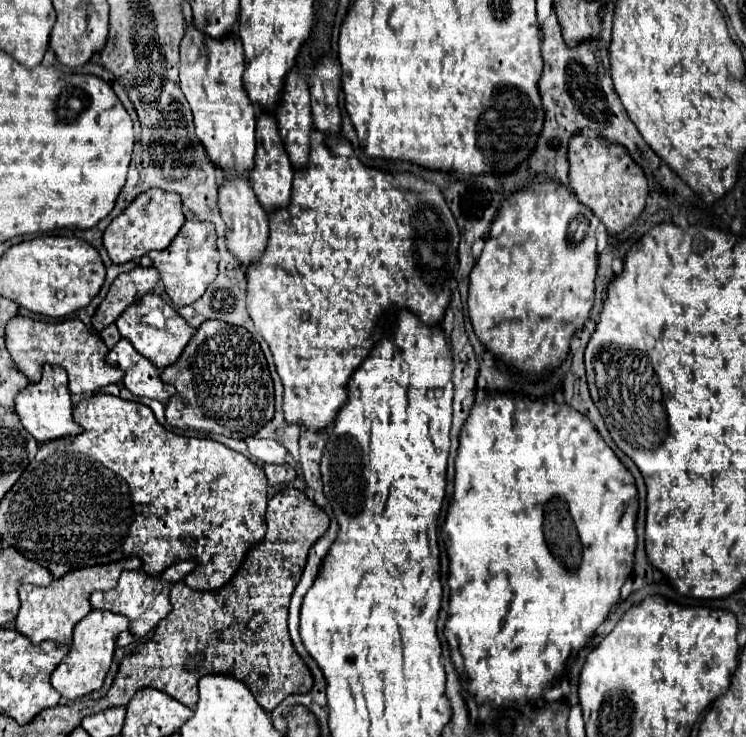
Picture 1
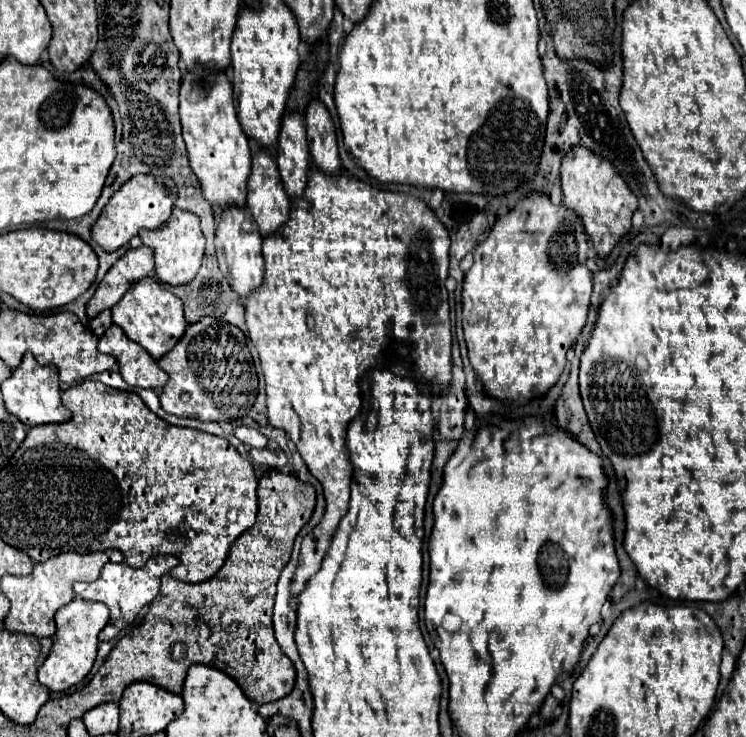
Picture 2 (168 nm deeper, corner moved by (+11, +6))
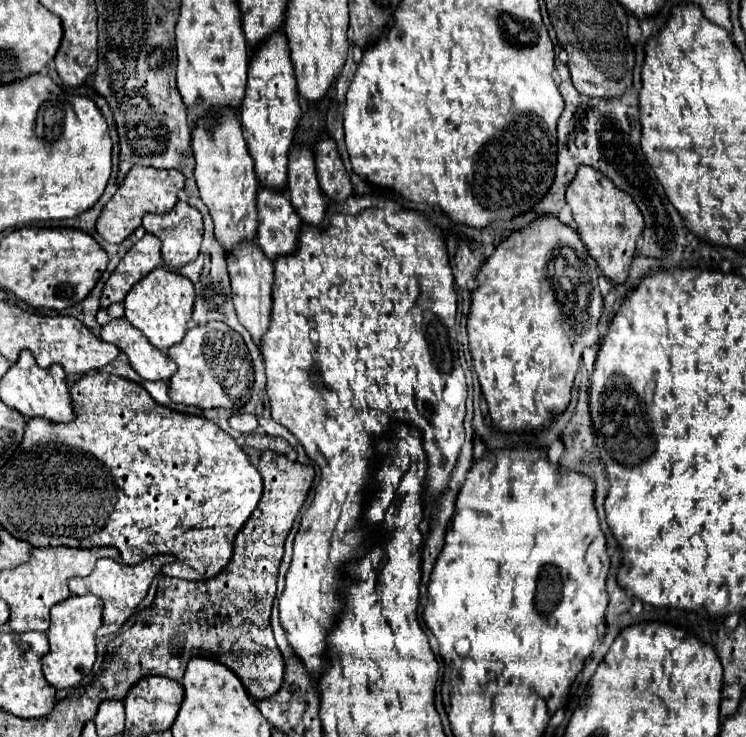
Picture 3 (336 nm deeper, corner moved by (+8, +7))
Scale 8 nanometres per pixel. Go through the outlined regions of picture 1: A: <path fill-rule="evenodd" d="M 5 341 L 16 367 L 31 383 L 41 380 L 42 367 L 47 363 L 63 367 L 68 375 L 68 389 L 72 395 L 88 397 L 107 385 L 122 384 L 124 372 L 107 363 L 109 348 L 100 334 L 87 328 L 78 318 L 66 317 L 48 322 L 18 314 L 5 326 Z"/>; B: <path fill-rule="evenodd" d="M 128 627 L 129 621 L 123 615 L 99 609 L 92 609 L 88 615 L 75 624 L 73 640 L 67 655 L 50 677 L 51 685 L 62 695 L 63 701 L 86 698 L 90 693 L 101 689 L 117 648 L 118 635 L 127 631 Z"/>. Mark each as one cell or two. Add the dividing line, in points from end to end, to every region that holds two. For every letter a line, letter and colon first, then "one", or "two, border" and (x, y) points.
A: one
B: one

